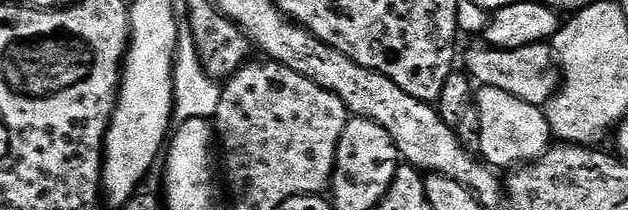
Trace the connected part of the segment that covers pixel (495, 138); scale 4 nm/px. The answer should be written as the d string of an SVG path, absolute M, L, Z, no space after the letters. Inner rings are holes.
M496 87L479 88L476 106L480 115L479 154L487 166L509 170L511 167L538 160L551 148L549 119L539 106L524 103L524 99L516 99L516 95L508 95L508 91Z

